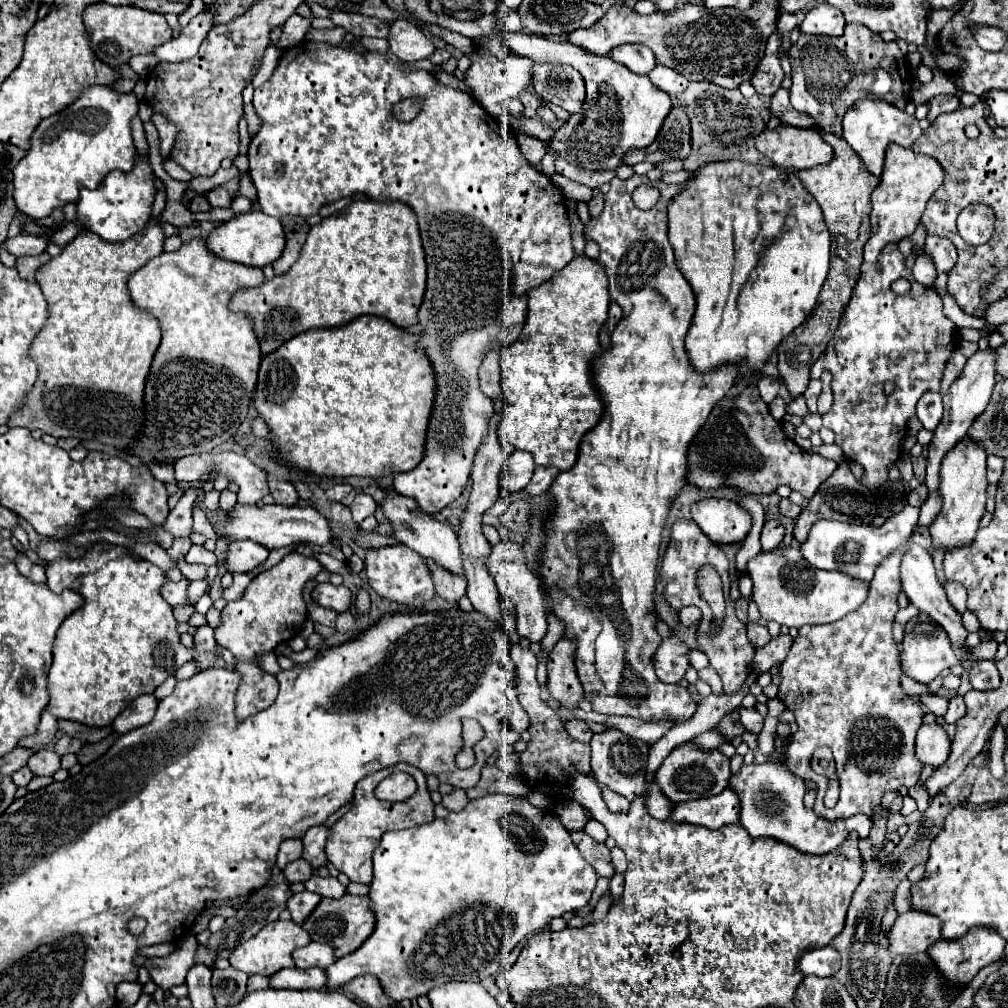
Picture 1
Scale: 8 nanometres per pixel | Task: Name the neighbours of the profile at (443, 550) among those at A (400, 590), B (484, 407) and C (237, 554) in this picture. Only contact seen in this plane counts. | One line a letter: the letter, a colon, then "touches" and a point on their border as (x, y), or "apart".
A: touches (414, 550)
B: touches (416, 502)
C: apart

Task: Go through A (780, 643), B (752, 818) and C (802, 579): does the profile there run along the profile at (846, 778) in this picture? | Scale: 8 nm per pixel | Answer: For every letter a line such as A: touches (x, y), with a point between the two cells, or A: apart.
A: touches (787, 651)
B: touches (840, 817)
C: touches (842, 617)

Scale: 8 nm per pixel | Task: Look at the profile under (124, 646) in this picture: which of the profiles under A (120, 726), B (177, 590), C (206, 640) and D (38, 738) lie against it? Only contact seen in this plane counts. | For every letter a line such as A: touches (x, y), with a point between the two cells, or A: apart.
A: touches (130, 703)
B: touches (164, 597)
C: touches (196, 652)
D: touches (53, 713)

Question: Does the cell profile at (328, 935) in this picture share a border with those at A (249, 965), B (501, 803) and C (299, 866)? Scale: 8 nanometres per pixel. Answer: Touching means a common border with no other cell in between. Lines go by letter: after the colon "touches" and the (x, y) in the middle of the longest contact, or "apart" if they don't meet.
A: touches (308, 932)
B: touches (369, 936)
C: apart

